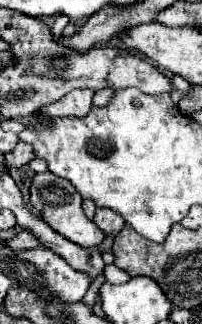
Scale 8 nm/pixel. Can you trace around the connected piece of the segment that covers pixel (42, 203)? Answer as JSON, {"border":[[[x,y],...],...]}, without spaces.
{"border":[[[43,172],[43,174],[35,174],[33,184],[31,184],[31,206],[41,212],[41,218],[55,228],[59,234],[63,234],[65,238],[69,238],[71,242],[79,244],[81,248],[95,248],[103,242],[105,234],[101,232],[101,228],[97,228],[97,224],[93,224],[93,220],[89,220],[81,208],[81,196],[77,190],[73,190],[73,184],[69,184],[69,180],[53,176],[51,172]]]}

